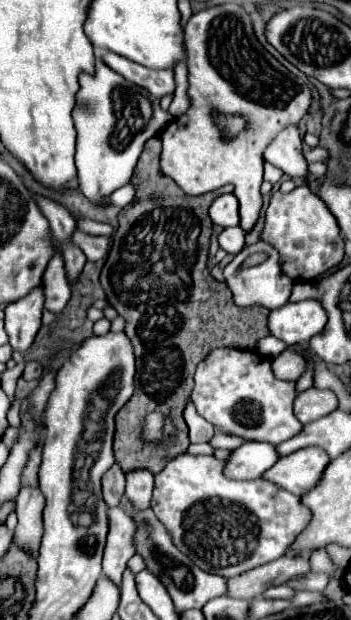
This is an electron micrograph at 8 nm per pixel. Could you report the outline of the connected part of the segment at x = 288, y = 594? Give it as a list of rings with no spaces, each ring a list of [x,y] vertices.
[[[286,584],[280,586],[272,586],[263,596],[266,599],[290,599],[293,595],[296,594],[296,591],[288,587]]]

